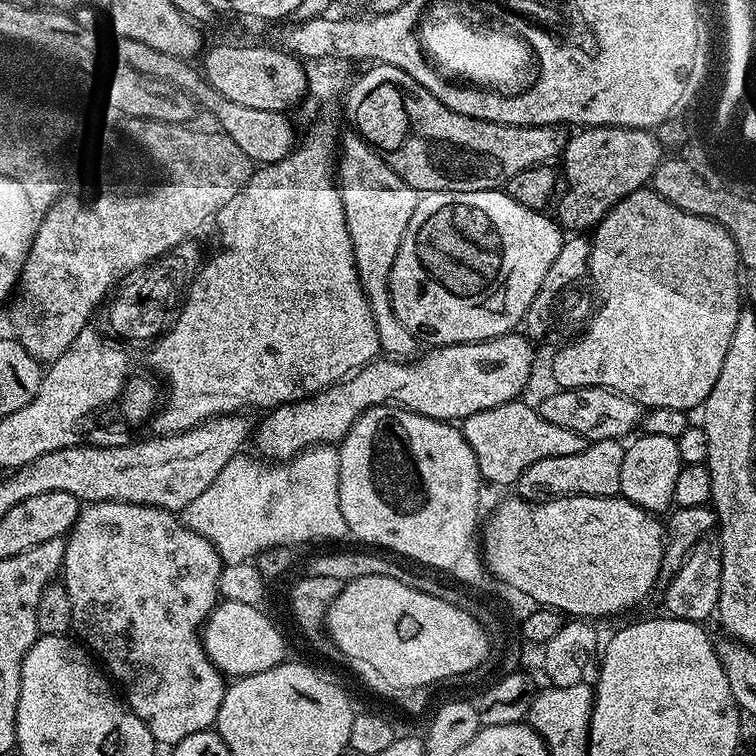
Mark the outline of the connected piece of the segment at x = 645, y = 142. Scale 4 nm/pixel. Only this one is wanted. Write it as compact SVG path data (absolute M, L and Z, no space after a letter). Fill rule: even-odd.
M602 126L601 128L581 127L579 130L573 131L569 135L568 143L565 144L562 153L562 161L564 160L562 180L563 183L564 180L568 183L568 192L561 191L555 201L554 219L556 223L572 234L584 234L595 229L596 225L600 223L600 219L618 202L622 202L622 198L634 194L651 181L661 159L662 145L647 128Z

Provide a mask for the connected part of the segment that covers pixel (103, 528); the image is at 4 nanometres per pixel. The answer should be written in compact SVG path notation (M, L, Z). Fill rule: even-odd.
M113 500L85 503L81 507L80 516L76 520L75 526L72 527L72 531L66 537L62 583L66 594L70 594L70 614L72 615L72 628L74 632L77 632L75 635L87 645L91 655L103 665L107 675L122 689L123 699L132 712L138 714L138 718L142 718L146 730L150 730L150 734L156 739L157 745L171 746L182 742L182 738L188 737L190 734L198 734L198 730L212 728L216 722L218 706L222 706L226 677L219 668L214 666L214 662L206 654L202 643L204 624L208 620L208 615L215 610L218 601L221 599L221 567L222 561L218 550L210 541L202 538L202 534L190 530L177 513L167 512L165 508L155 508L153 504L131 504L130 502L114 502Z

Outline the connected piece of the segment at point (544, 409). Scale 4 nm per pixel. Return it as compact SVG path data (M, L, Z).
M561 388L538 404L538 411L546 422L554 422L554 426L566 426L566 430L574 430L574 434L582 434L585 441L620 440L627 432L635 433L638 425L646 415L642 404L636 404L621 392L612 392L609 388Z

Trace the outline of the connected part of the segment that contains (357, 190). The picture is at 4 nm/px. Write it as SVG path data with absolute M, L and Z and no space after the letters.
M359 134L343 137L338 148L336 186L342 198L342 210L346 214L346 228L350 230L350 246L354 246L354 262L358 270L358 282L364 291L370 314L374 318L374 330L378 330L381 353L393 360L405 362L418 352L418 341L402 321L394 314L390 298L390 270L394 258L398 258L398 246L410 226L414 206L418 206L421 193L411 188L397 172L386 163Z

